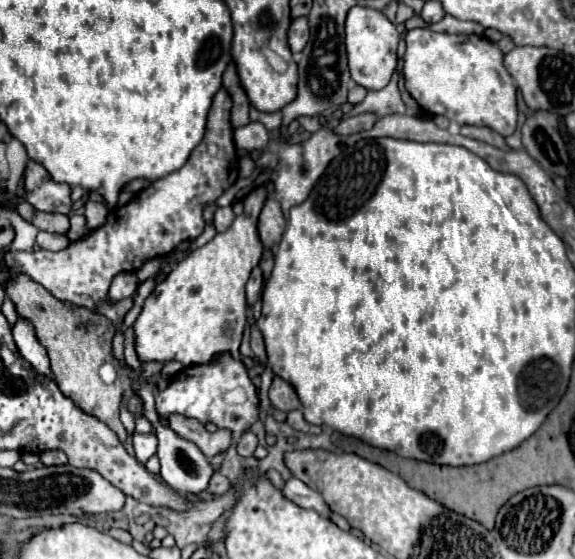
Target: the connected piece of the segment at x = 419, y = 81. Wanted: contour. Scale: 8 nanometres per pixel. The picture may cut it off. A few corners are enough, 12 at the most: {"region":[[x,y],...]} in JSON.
{"region":[[410,30],[406,90],[510,136],[516,86],[484,36]]}

